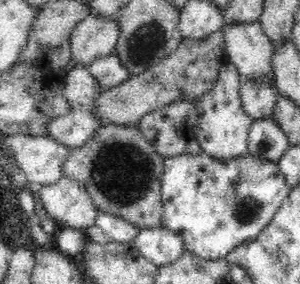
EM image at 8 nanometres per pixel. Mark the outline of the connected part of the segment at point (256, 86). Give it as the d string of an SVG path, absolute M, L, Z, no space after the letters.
M254 79L245 80L240 87L240 100L244 111L252 117L252 120L258 120L264 117L270 117L273 114L273 108L277 103L276 87L262 81Z

